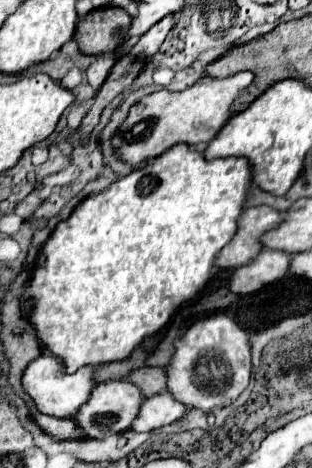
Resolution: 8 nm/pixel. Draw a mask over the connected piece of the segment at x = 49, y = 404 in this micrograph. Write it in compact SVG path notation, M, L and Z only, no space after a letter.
M41 354L39 358L35 358L35 362L27 364L27 370L23 372L23 378L21 378L21 386L23 386L25 394L29 394L29 398L35 402L35 406L41 414L49 414L55 418L71 418L79 410L79 406L83 402L87 402L87 398L91 394L93 368L83 366L75 374L67 374L63 370L63 364L55 356Z

